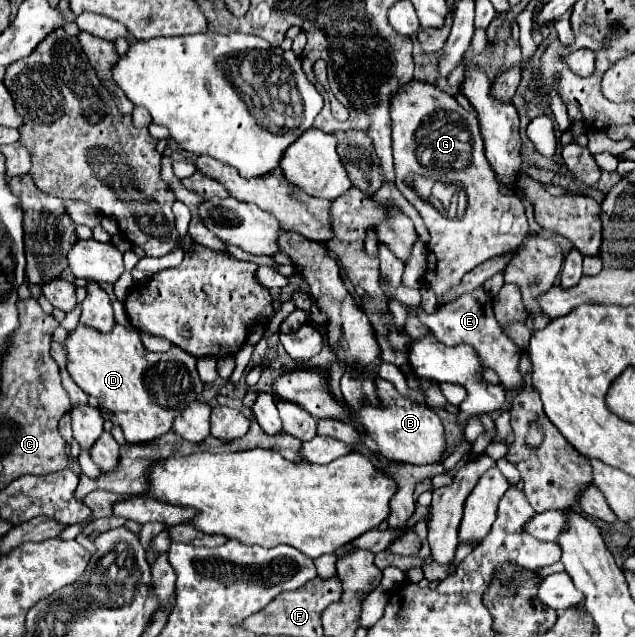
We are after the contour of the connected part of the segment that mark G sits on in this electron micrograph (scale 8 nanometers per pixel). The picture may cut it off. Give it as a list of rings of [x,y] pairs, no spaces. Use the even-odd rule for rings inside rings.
[[[411,79],[399,87],[391,99],[393,127],[393,157],[395,185],[405,199],[423,217],[431,241],[427,247],[425,281],[435,293],[447,293],[459,285],[461,277],[477,265],[505,253],[513,253],[527,237],[527,217],[521,199],[511,193],[501,193],[483,149],[477,117],[465,111],[451,95],[425,81]],[[417,173],[441,183],[457,183],[467,193],[467,209],[463,217],[449,219],[441,215],[429,201],[423,201],[407,183],[407,175]]]

